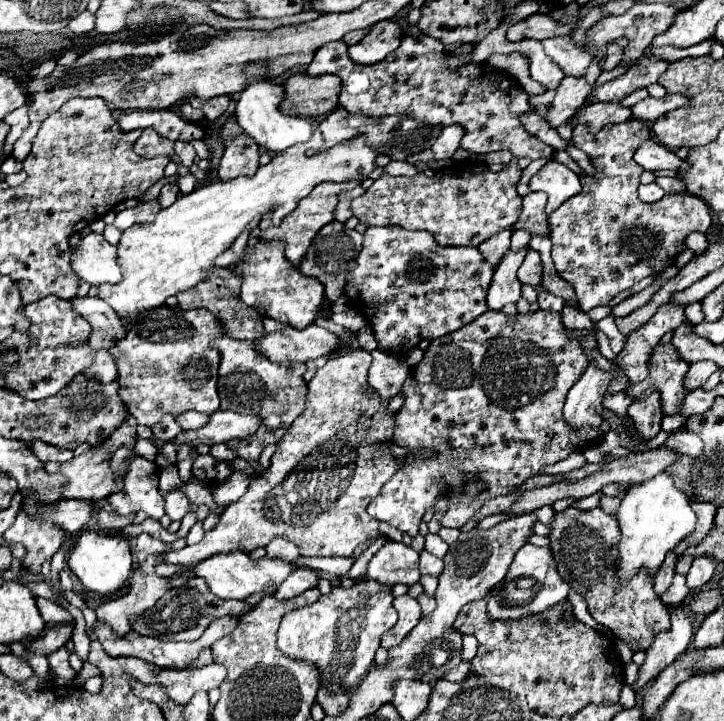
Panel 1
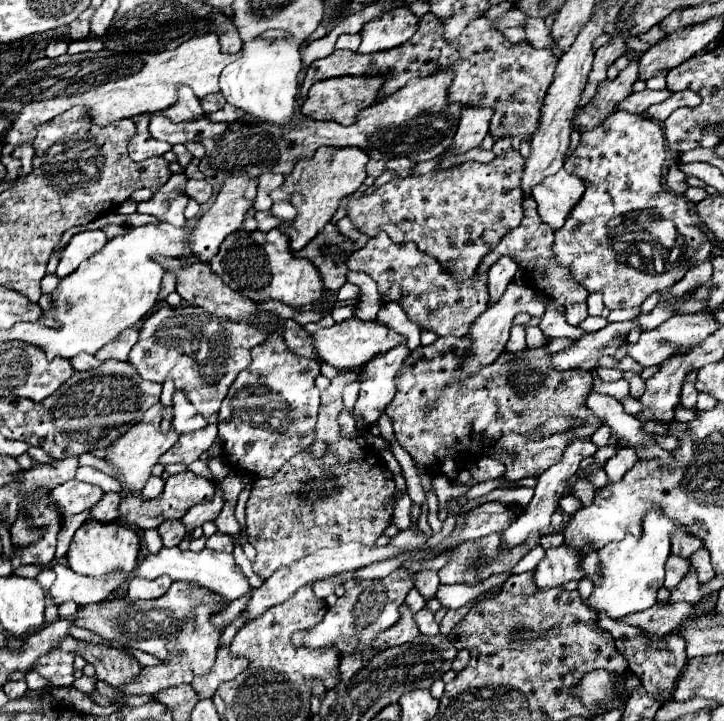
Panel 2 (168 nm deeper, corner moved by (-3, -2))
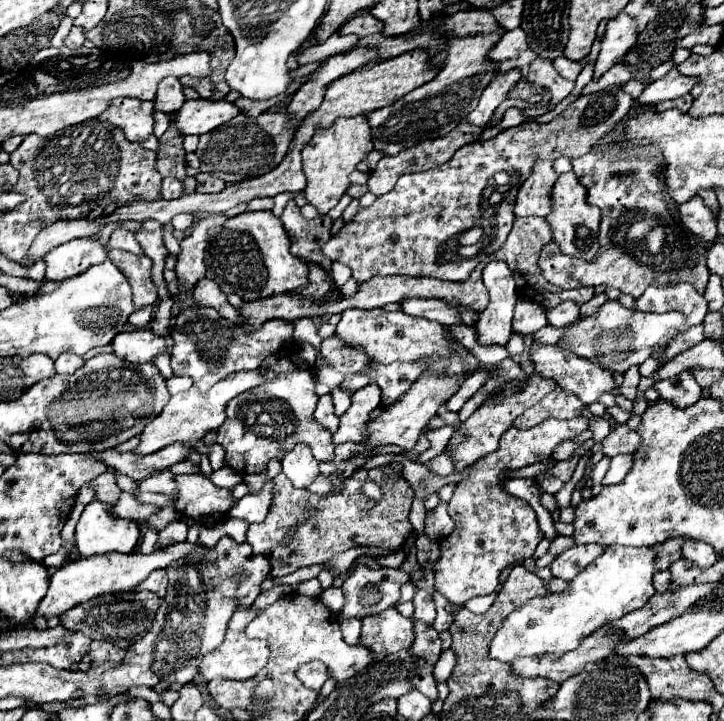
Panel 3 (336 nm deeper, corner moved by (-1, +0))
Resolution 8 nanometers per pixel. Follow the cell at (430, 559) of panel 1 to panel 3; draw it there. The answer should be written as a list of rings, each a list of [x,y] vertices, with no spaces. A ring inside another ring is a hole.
[[[417,588],[413,604],[415,604],[415,618],[433,624],[433,620],[435,620],[435,602],[433,602],[431,594],[421,590],[421,588]]]

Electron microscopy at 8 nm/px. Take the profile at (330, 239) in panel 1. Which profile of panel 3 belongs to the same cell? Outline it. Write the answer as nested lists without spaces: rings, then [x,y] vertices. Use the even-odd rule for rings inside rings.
[[[289,200],[281,214],[281,222],[291,238],[291,254],[303,258],[305,262],[313,262],[323,270],[331,270],[331,260],[325,258],[325,254],[321,254],[321,244],[325,244],[331,238],[329,230],[333,220],[329,216],[305,220],[299,212],[299,206],[293,200]]]

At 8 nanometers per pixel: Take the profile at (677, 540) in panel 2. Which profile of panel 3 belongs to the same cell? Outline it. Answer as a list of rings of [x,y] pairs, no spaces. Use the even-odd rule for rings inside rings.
[[[669,538],[663,544],[657,544],[657,570],[667,570],[673,562],[681,558],[683,538]]]

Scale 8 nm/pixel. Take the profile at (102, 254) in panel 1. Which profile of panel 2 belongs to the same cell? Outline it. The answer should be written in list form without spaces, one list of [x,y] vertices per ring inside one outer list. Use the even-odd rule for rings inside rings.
[[[85,230],[75,234],[69,244],[65,246],[65,250],[61,252],[55,276],[57,278],[65,278],[67,274],[71,274],[83,260],[87,260],[89,256],[93,256],[95,252],[99,252],[103,246],[107,244],[107,238],[101,230]]]

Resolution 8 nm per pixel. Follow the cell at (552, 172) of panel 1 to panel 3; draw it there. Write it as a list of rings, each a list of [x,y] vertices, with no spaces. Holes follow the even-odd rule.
[[[573,172],[559,174],[553,190],[551,190],[551,212],[545,218],[551,224],[553,240],[561,246],[563,254],[577,256],[577,258],[593,258],[597,254],[597,232],[599,232],[599,220],[601,214],[595,206],[585,204],[585,186],[575,178]]]

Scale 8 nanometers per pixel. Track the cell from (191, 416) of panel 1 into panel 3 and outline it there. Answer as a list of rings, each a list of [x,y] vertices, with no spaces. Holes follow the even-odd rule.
[[[173,375],[167,380],[167,389],[169,394],[172,396],[175,391],[186,391],[192,387],[192,380],[189,377],[179,377]]]

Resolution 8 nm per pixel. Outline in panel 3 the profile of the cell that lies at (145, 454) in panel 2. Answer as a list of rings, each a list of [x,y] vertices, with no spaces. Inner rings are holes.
[[[259,370],[255,372],[237,372],[231,374],[229,378],[223,378],[221,382],[217,382],[217,386],[213,386],[213,390],[209,390],[209,394],[201,394],[199,390],[191,388],[185,394],[177,394],[171,396],[169,404],[163,408],[163,412],[159,416],[155,416],[139,434],[139,444],[135,446],[135,456],[145,456],[145,454],[153,454],[169,444],[175,442],[189,442],[189,440],[201,440],[203,434],[207,430],[219,428],[221,422],[225,420],[225,406],[231,398],[239,396],[245,390],[251,390],[255,386],[259,386],[263,382],[263,376],[259,374]]]

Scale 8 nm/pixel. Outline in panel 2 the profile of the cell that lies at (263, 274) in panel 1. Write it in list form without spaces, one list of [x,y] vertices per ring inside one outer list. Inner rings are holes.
[[[237,230],[223,240],[217,256],[213,256],[209,266],[211,272],[215,272],[229,288],[237,286],[241,294],[251,296],[255,302],[279,300],[293,308],[301,308],[323,296],[323,282],[317,268],[309,260],[295,258],[291,254],[287,234],[281,230]]]

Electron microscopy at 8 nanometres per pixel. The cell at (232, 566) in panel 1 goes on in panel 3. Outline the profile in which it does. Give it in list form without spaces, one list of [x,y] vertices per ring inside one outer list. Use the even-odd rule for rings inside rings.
[[[171,544],[163,550],[151,552],[151,554],[141,554],[141,552],[133,552],[133,554],[119,554],[119,552],[109,552],[109,554],[101,554],[101,556],[89,556],[89,558],[81,558],[81,560],[73,560],[73,562],[65,562],[51,578],[49,578],[49,592],[45,594],[45,598],[39,604],[37,616],[61,616],[63,612],[67,612],[69,608],[87,602],[95,596],[101,594],[117,594],[117,592],[129,592],[135,590],[135,586],[139,582],[143,582],[153,570],[157,568],[167,568],[171,562],[185,558],[187,554],[199,554],[199,556],[209,556],[209,560],[215,564],[217,552],[211,548],[203,548],[199,544]]]

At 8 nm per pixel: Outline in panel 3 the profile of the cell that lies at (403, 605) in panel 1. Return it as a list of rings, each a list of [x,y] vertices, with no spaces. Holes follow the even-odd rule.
[[[395,608],[363,618],[361,642],[375,654],[395,654],[413,644],[413,620],[401,616]]]

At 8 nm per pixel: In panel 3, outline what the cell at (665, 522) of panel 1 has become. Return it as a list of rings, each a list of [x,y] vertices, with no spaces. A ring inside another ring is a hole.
[[[607,546],[595,562],[571,580],[565,592],[533,598],[523,608],[511,612],[491,640],[489,654],[501,662],[511,662],[521,656],[541,656],[543,652],[561,656],[577,648],[583,636],[589,636],[607,620],[619,620],[627,612],[639,610],[647,604],[655,594],[655,556],[657,552],[653,546]]]

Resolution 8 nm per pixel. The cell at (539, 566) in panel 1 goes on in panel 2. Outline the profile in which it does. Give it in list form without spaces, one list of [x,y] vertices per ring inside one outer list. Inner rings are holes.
[[[557,546],[547,550],[547,556],[535,570],[535,584],[539,588],[563,586],[569,580],[581,580],[585,572],[581,568],[581,552],[569,546]]]

